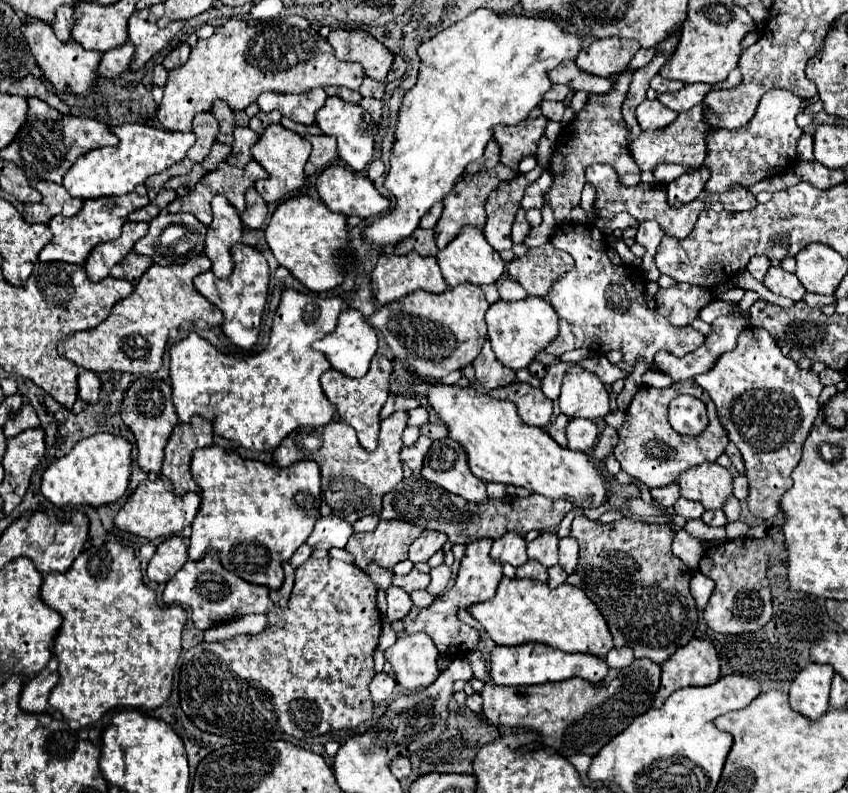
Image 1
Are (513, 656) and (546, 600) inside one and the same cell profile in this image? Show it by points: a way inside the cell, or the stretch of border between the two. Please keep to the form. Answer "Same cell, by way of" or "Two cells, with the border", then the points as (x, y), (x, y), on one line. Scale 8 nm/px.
Two cells, with the border (493, 644), (517, 646), (523, 643), (537, 642), (550, 645), (555, 649), (565, 651), (565, 653), (591, 653), (591, 655), (605, 658)

